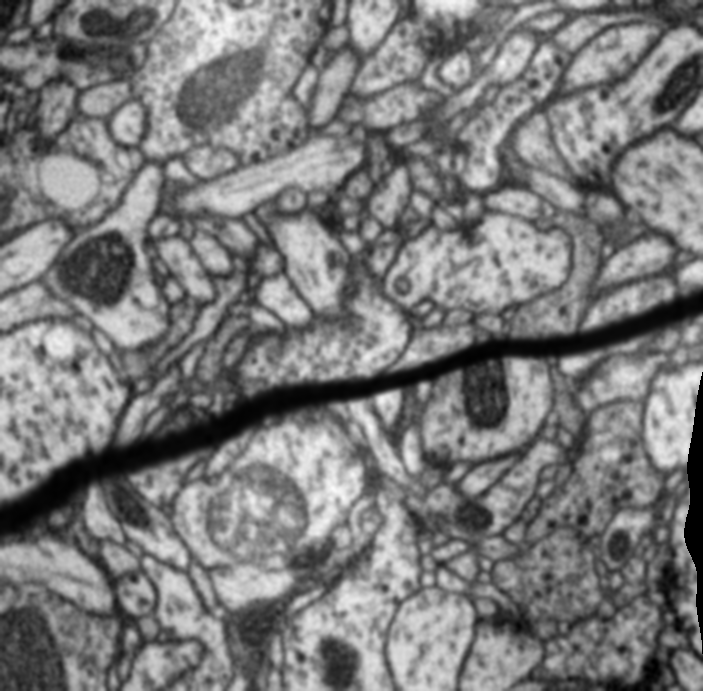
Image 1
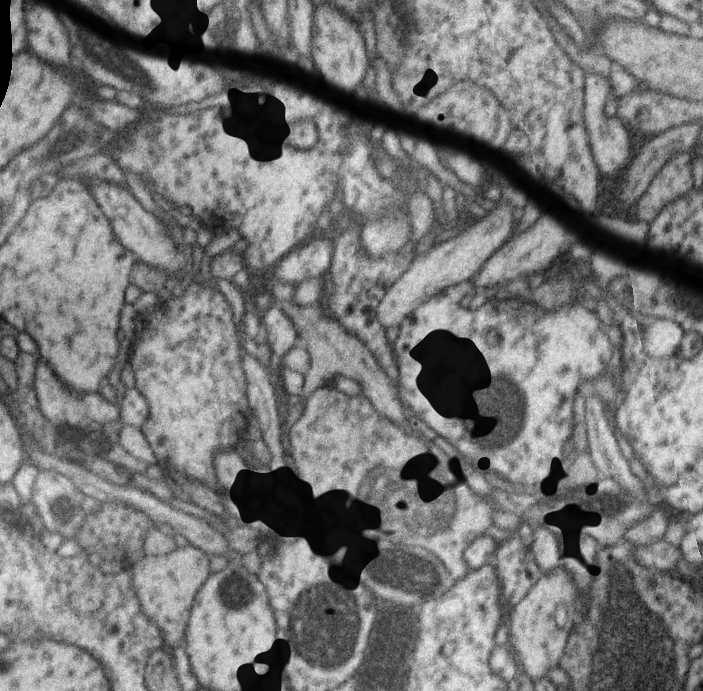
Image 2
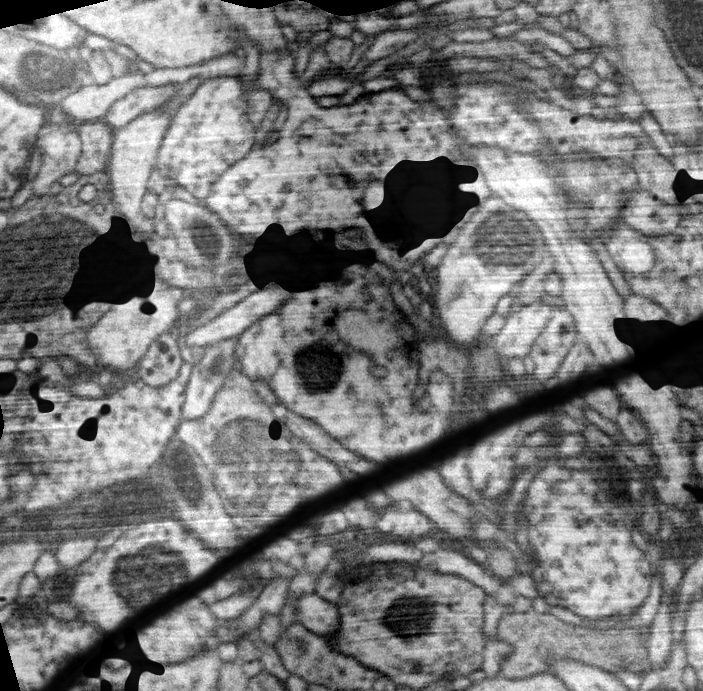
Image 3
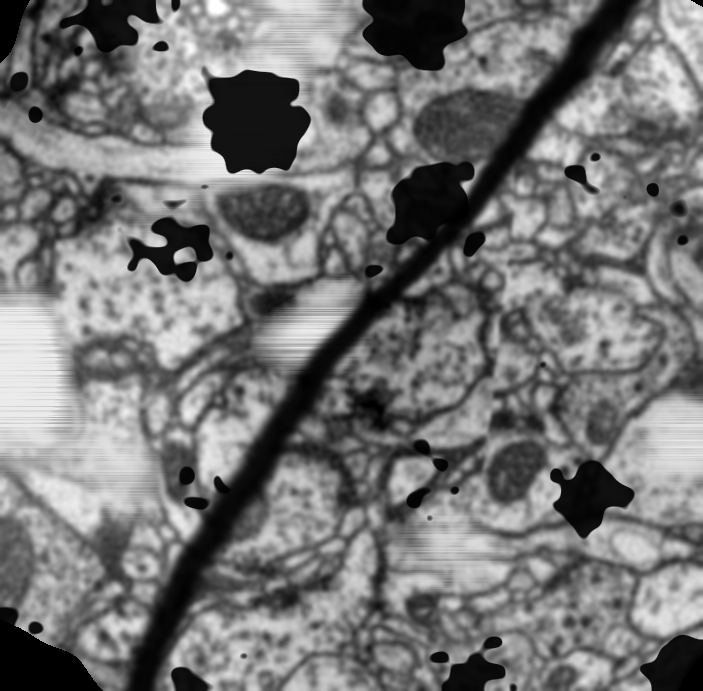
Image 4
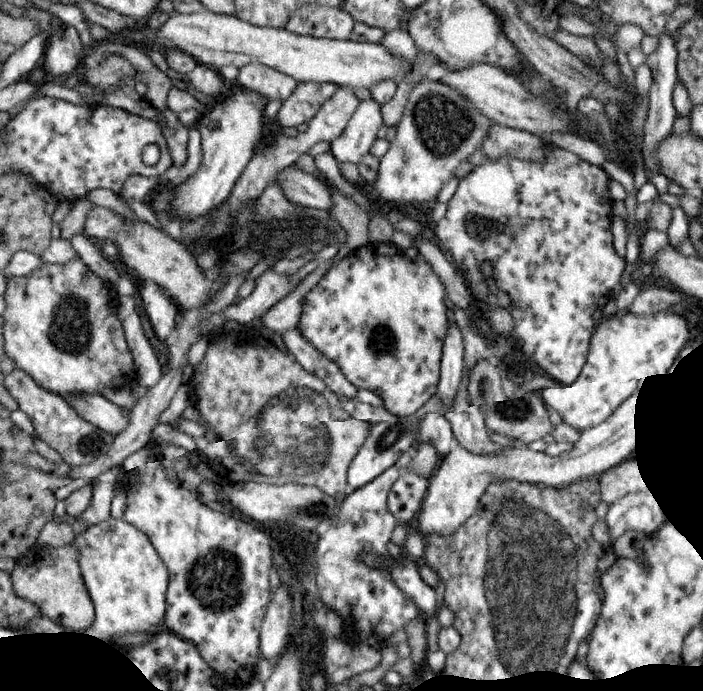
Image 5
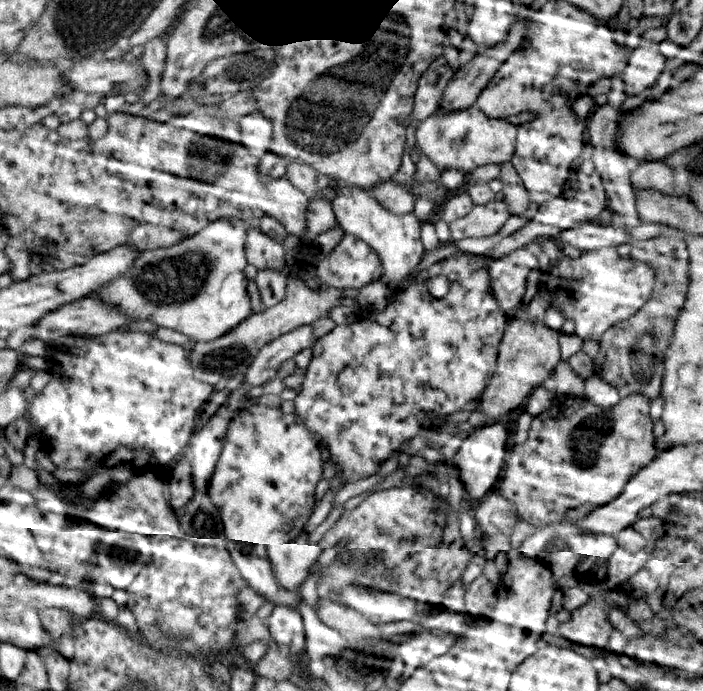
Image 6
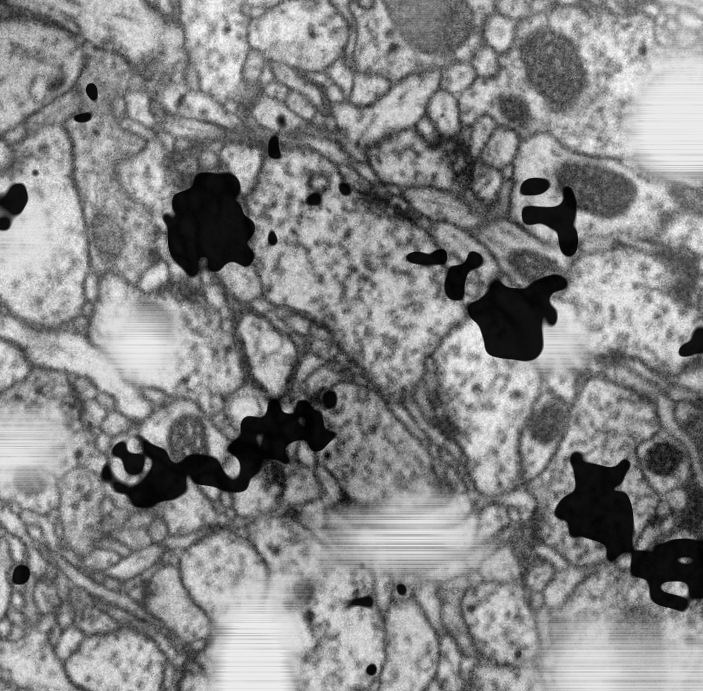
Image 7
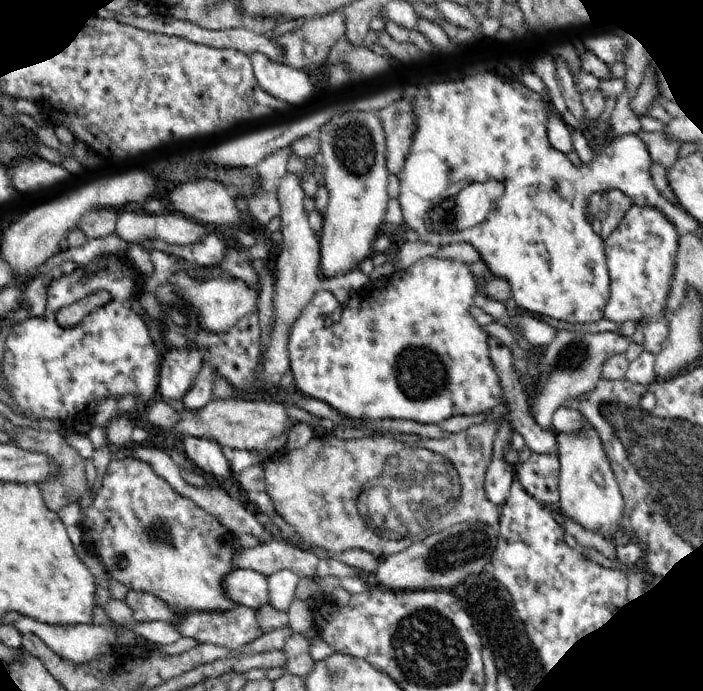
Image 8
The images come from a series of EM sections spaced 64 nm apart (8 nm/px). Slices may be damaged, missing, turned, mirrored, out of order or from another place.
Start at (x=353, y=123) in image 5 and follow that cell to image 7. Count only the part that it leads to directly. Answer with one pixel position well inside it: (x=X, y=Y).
(x=501, y=149)

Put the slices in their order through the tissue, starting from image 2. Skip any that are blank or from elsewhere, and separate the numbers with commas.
2, 8, 3, 5, 1, 4, 6, 7

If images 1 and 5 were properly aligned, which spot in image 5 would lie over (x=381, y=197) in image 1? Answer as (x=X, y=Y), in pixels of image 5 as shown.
(x=161, y=75)

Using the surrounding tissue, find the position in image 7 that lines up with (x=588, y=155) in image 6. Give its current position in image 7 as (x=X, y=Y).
(x=174, y=44)

